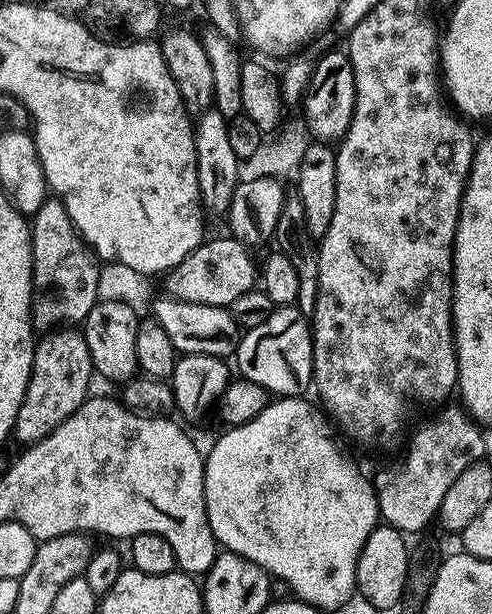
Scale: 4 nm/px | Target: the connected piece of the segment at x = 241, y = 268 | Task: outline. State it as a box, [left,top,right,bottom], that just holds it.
[169,236,256,307]

